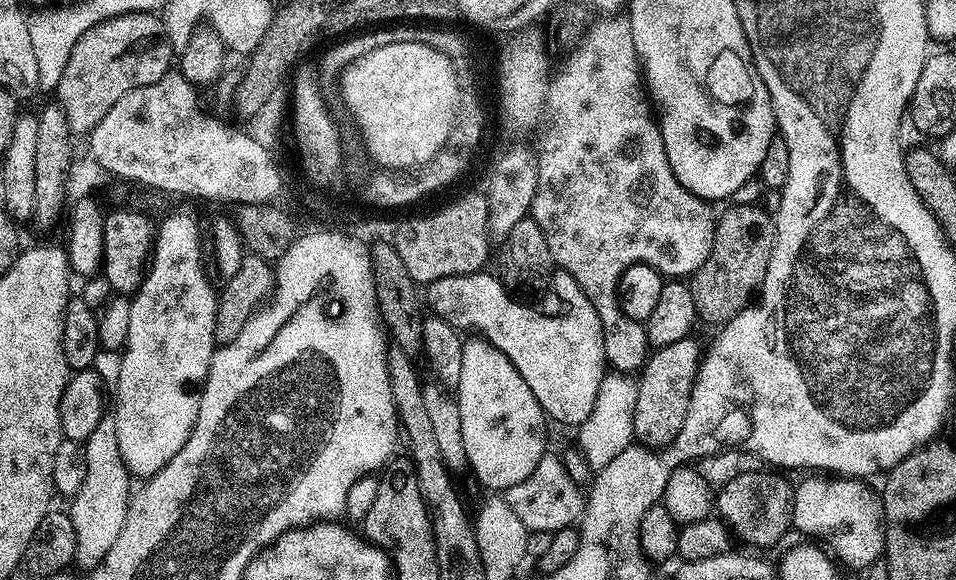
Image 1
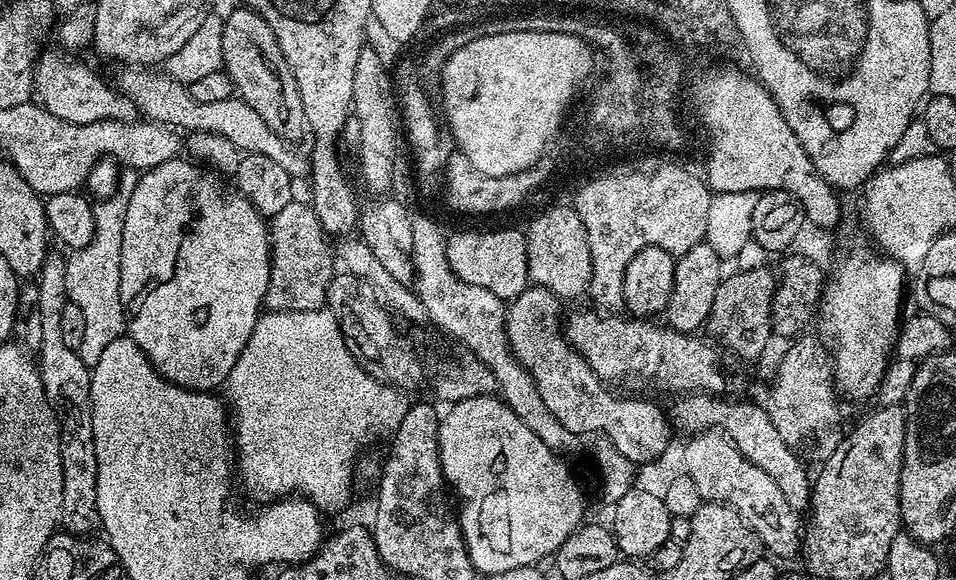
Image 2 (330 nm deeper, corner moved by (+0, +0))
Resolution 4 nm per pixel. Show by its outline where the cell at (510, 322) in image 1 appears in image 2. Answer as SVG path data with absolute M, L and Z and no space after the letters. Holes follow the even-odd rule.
M529 286L516 295L506 308L504 328L508 331L508 344L520 365L534 378L542 402L577 438L587 432L606 434L624 456L638 458L640 464L658 458L666 450L674 432L669 417L656 404L644 400L615 400L605 385L590 370L590 366L573 350L562 327L562 301L550 290Z

